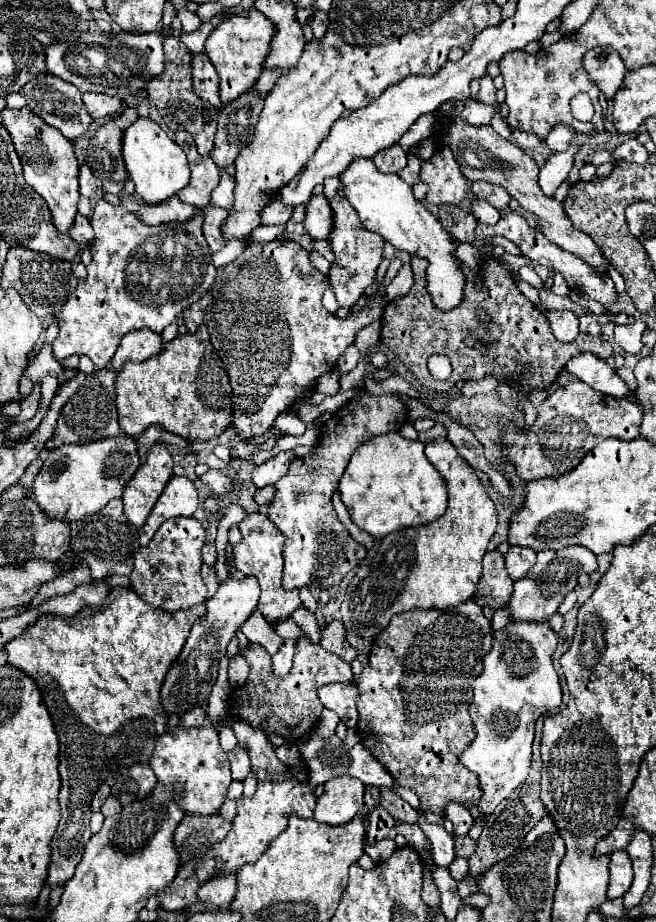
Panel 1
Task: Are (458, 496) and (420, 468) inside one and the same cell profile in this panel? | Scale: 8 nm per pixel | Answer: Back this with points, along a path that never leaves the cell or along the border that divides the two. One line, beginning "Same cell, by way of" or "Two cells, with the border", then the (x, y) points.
Two cells, with the border (408, 527), (418, 527), (432, 523), (435, 519), (445, 514), (448, 503), (448, 489), (445, 478), (427, 459), (424, 452), (424, 444)

